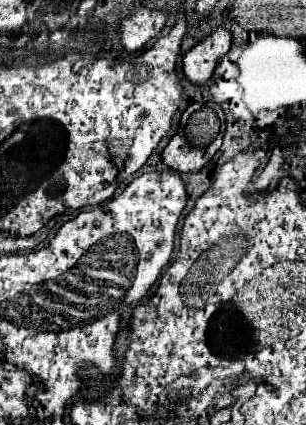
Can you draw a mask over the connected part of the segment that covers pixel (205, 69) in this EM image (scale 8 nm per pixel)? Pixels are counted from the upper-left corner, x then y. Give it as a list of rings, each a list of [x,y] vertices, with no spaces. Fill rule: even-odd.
[[[225,28],[213,30],[207,38],[203,38],[199,44],[195,44],[185,56],[183,56],[183,70],[191,84],[205,84],[213,70],[231,48],[231,32]]]

